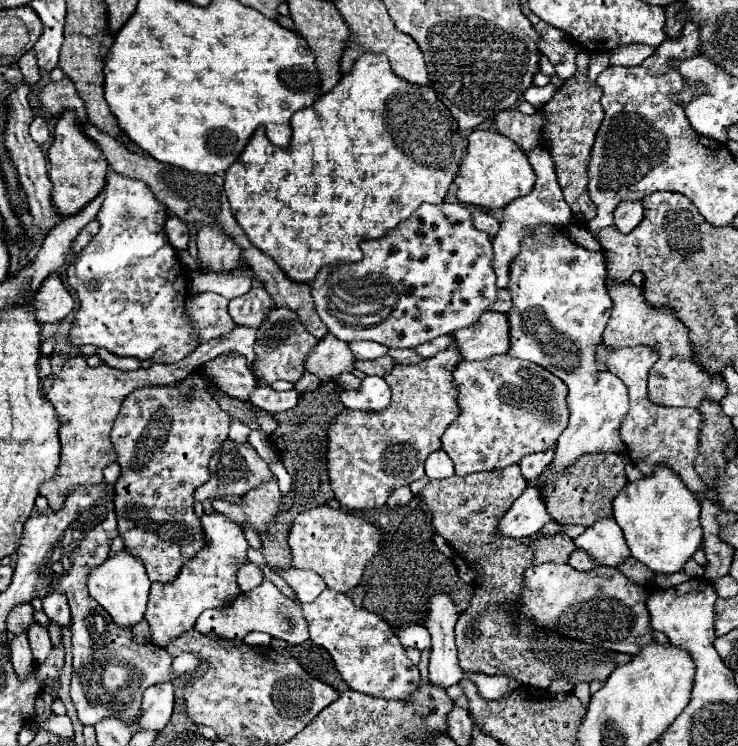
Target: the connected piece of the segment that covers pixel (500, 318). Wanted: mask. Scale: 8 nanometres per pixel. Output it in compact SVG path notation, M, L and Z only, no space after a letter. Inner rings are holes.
M487 310L477 324L453 334L463 360L485 360L509 352L509 320L503 312Z

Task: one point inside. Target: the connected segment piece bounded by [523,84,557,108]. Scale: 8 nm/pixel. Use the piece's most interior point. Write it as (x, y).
(536, 96)

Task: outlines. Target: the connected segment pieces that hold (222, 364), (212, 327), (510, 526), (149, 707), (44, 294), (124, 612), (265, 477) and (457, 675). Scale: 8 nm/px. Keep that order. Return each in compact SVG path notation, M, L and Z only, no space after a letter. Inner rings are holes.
M239 352L217 356L213 362L205 366L205 370L217 388L221 388L227 396L237 398L241 402L247 402L259 386L259 380L247 366L245 356L241 356Z
M203 292L187 298L185 314L191 320L197 344L225 336L235 328L235 322L227 312L227 304L227 298L213 292Z
M541 482L529 484L519 496L507 514L499 522L499 532L503 536L521 538L539 532L551 516L545 512L545 500L541 500Z
M171 682L155 684L145 690L141 716L137 720L139 730L163 730L169 722L175 706L175 688Z
M51 274L33 298L33 306L39 322L61 322L73 310L75 302L69 290L63 286L61 278Z
M121 550L115 556L107 556L107 560L95 568L89 574L89 594L91 598L95 598L113 618L115 624L119 624L121 628L131 628L135 624L139 624L141 620L145 620L145 608L149 602L149 578L145 574L145 566L143 562L139 562L137 558L133 560L133 556L125 550Z
M227 440L221 450L211 458L209 462L209 480L199 486L195 490L195 502L203 504L205 500L209 498L227 498L227 496L245 496L249 490L261 486L261 484L267 484L273 474L269 470L269 464L255 452L255 448L251 444L243 444L243 446L237 446L235 442Z
M435 594L429 600L429 614L425 628L431 634L431 658L429 658L429 682L439 688L449 688L463 678L463 670L457 660L453 628L459 618L447 594Z

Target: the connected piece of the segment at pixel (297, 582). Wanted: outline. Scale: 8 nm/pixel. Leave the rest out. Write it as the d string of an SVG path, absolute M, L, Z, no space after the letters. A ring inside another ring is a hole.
M289 568L289 570L279 572L279 576L283 576L285 582L297 592L301 602L313 602L327 588L325 582L311 570Z

